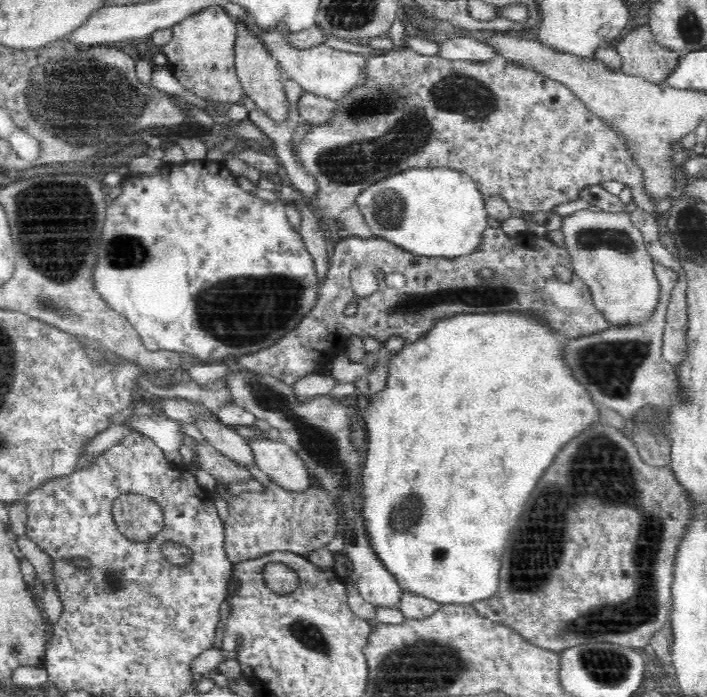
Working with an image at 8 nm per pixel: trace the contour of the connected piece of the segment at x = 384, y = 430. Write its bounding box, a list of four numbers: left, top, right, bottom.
[357,315,600,605]

